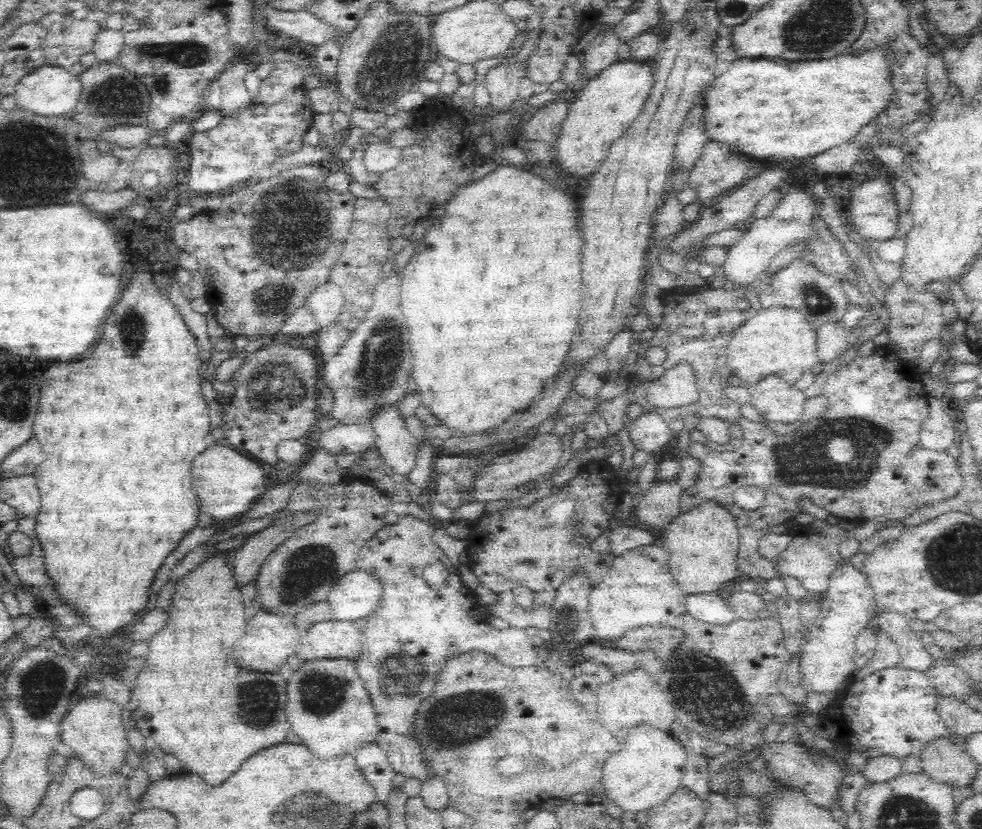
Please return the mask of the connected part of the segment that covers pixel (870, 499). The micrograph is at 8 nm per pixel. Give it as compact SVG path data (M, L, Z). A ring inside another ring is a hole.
M878 347L874 354L857 356L847 366L838 368L826 380L822 393L828 397L826 412L788 435L777 435L762 423L742 417L742 436L733 449L718 451L700 442L690 445L688 454L703 464L703 472L696 486L684 490L677 516L692 512L708 502L725 510L733 518L739 532L737 567L750 578L766 580L779 576L774 560L761 556L759 540L768 527L793 520L798 514L795 504L799 496L812 498L830 516L842 518L842 524L853 528L876 516L885 516L890 523L897 523L919 506L956 496L964 486L964 469L958 458L920 446L919 432L921 424L930 414L930 396L924 389L920 374L908 363L899 361L889 348ZM748 486L755 486L765 494L762 510L766 510L766 516L772 522L748 522L749 510L736 506L734 492Z

